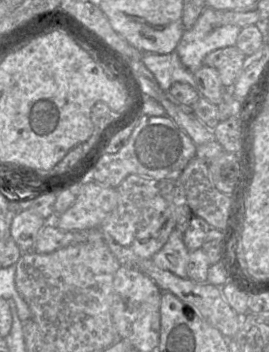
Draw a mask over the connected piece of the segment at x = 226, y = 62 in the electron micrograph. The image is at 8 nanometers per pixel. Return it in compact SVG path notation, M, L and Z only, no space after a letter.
M236 46L216 49L208 53L202 60L202 65L215 68L225 87L233 86L241 73L246 55Z

